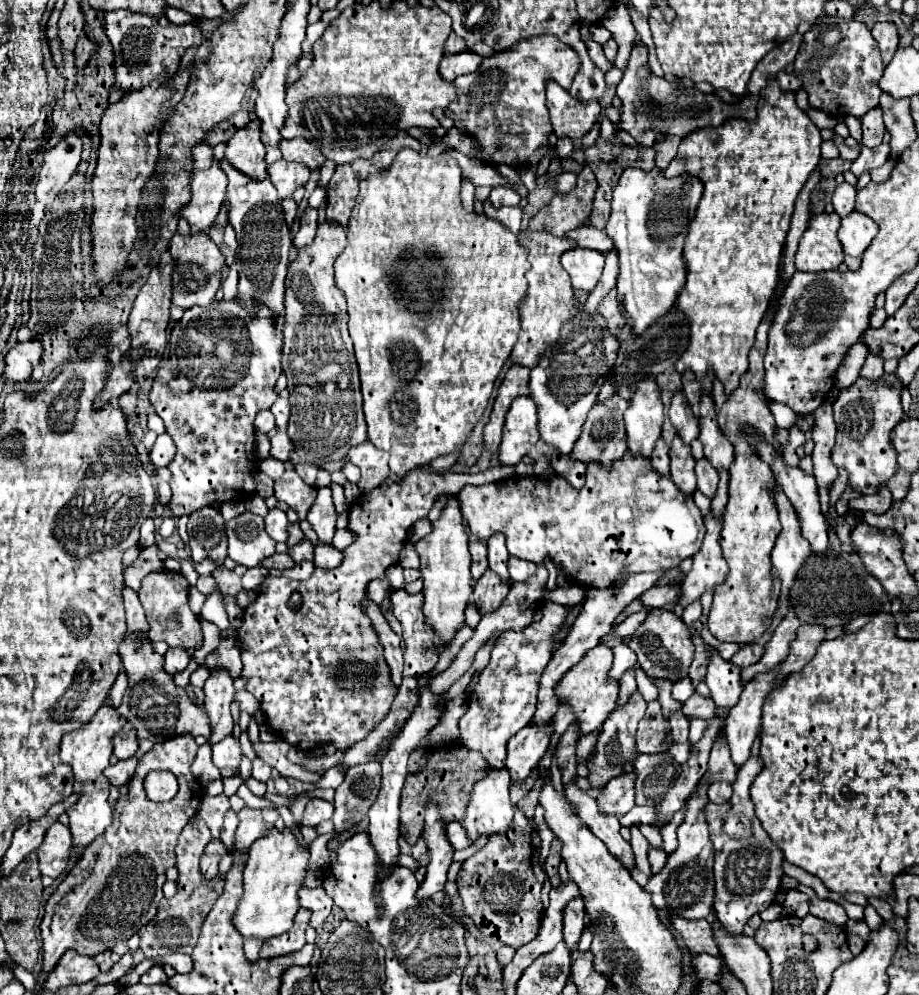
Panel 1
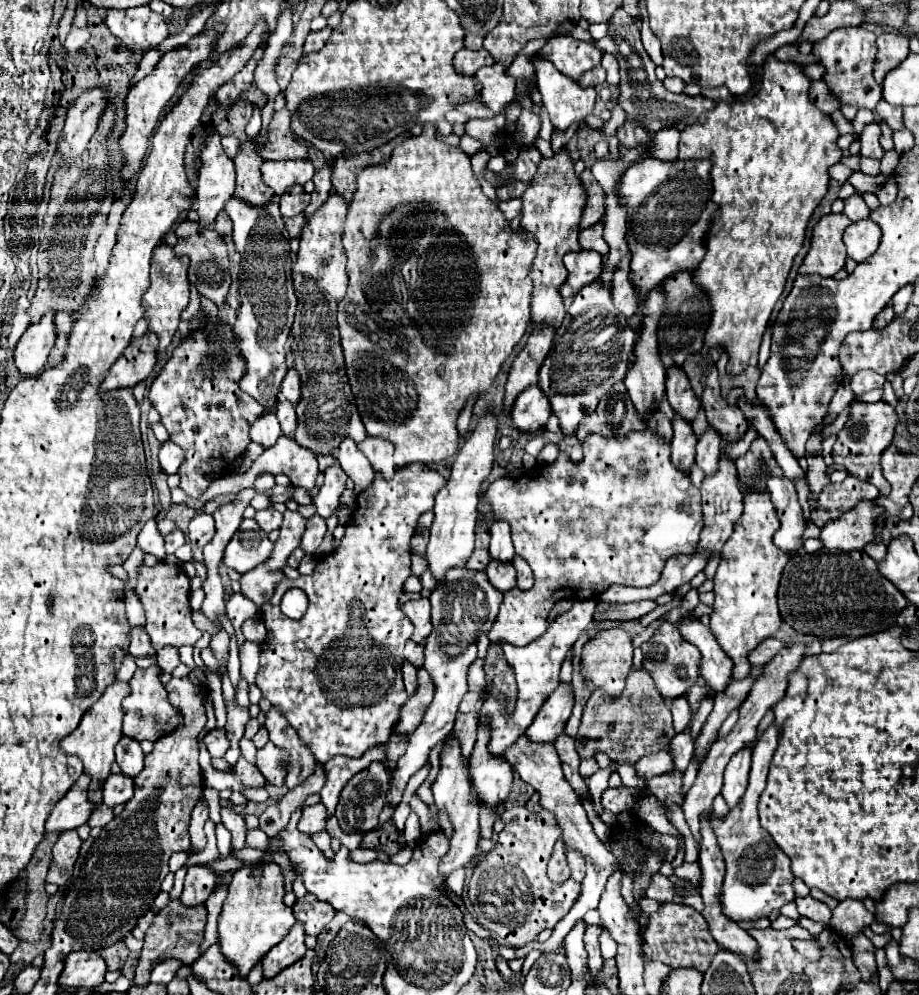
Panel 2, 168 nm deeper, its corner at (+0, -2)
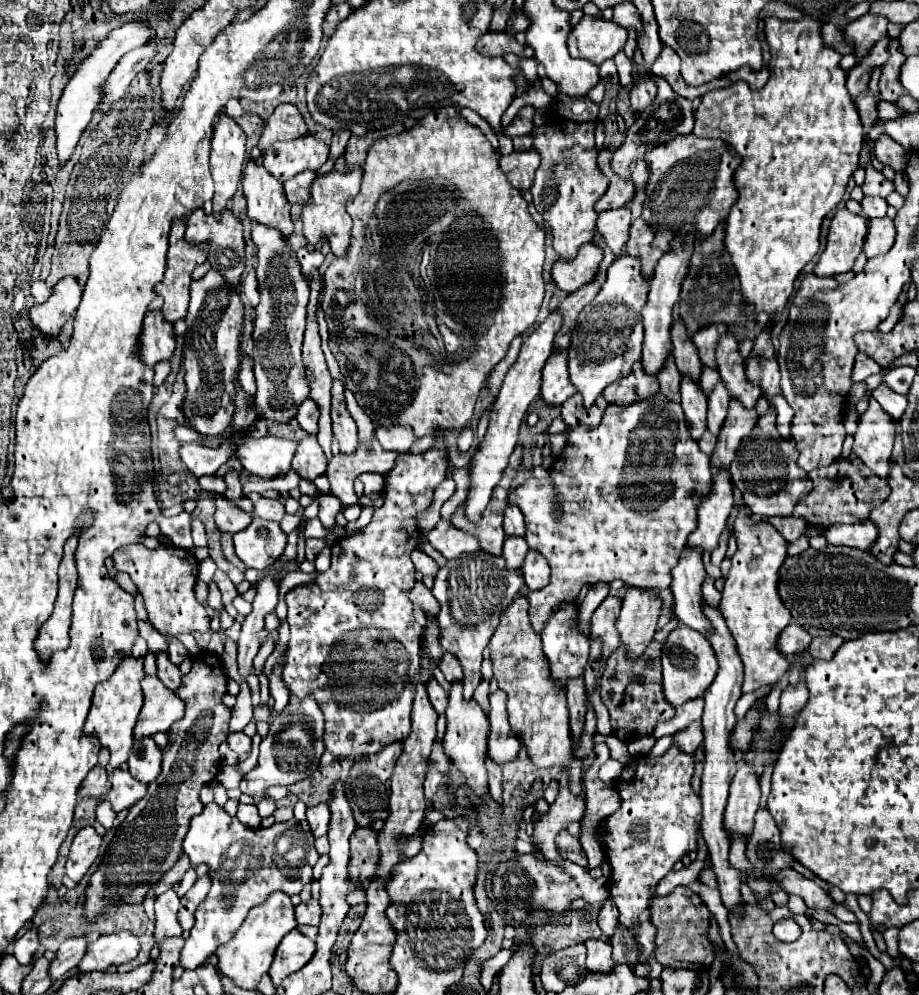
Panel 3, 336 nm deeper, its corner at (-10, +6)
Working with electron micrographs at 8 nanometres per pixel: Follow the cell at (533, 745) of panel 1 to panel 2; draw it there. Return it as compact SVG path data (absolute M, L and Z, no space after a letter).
M559 685L545 701L525 737L533 743L553 743L557 733L563 733L565 723L573 709L573 689L571 685Z

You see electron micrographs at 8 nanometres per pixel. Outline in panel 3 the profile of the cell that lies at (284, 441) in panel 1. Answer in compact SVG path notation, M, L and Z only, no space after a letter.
M307 437L299 443L297 453L293 457L293 469L307 481L313 481L315 477L325 473L327 457L315 437Z

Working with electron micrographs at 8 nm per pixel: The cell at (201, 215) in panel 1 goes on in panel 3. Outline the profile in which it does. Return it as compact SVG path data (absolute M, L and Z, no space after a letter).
M221 113L211 141L211 175L215 181L213 213L221 213L223 209L227 209L227 203L237 191L243 163L245 133L231 117Z

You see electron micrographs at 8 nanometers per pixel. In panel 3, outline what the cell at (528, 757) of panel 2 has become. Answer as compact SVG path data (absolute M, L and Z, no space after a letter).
M515 597L515 601L503 611L501 623L491 637L491 661L493 673L499 681L499 689L503 689L509 697L507 711L513 731L517 733L519 741L527 747L531 761L537 767L553 767L561 765L571 773L571 791L581 795L581 763L573 757L573 741L569 735L569 717L567 717L567 699L565 689L559 689L555 681L551 681L551 671L547 665L547 657L543 657L541 637L533 633L529 615L527 615L527 601L523 597Z

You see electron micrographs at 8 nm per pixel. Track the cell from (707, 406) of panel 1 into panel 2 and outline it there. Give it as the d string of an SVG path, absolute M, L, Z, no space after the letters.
M715 367L709 369L709 375L705 379L705 391L701 397L701 405L707 415L709 425L713 425L713 429L717 429L721 441L729 441L729 445L733 445L745 435L747 419L737 405L729 405L721 397L721 387L719 387Z

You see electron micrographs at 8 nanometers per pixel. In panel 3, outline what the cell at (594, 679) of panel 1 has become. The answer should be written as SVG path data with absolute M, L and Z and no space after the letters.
M627 589L623 597L617 629L621 633L621 645L629 649L629 659L637 657L637 651L645 651L657 631L657 619L663 601L643 589Z

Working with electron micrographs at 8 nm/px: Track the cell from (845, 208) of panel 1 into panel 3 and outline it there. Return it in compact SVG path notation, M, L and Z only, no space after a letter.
M863 197L861 207L863 207L865 217L869 217L869 219L885 217L885 213L887 213L887 201L883 197Z

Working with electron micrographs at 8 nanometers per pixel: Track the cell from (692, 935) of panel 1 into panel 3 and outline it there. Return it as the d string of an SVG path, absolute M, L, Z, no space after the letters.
M677 887L665 897L655 897L651 901L651 921L657 927L655 937L655 959L663 967L671 969L691 969L701 971L709 969L713 963L713 951L711 943L705 935L705 929L709 927L709 921L699 915L711 915L709 909L699 901L697 893L693 893L689 887Z

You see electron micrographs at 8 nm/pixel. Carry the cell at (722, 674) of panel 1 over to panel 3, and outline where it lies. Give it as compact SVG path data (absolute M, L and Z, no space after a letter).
M685 545L679 563L675 565L675 569L671 569L675 615L683 625L695 631L705 631L709 627L709 619L701 611L701 583L707 575L701 555L703 553L699 553L699 549L687 549Z

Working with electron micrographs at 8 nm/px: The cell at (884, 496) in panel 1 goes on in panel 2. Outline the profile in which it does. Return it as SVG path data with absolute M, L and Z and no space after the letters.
M859 501L837 521L827 521L819 539L825 549L861 551L875 539L875 521L879 515L883 515L883 509L875 501Z

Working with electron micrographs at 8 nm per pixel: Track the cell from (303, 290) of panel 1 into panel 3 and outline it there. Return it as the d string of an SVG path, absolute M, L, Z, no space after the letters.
M347 165L343 171L331 169L325 175L317 175L317 179L311 185L311 199L305 203L301 213L303 235L307 237L309 243L319 243L319 239L325 237L335 255L339 257L345 255L349 247L349 237L351 237L351 217L345 211L345 203L359 193L361 171L363 169L359 165Z

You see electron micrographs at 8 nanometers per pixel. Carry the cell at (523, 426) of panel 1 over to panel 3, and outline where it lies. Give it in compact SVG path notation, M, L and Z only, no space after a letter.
M557 349L543 367L541 395L549 405L561 405L575 393L577 389L571 385L567 373L567 349Z

